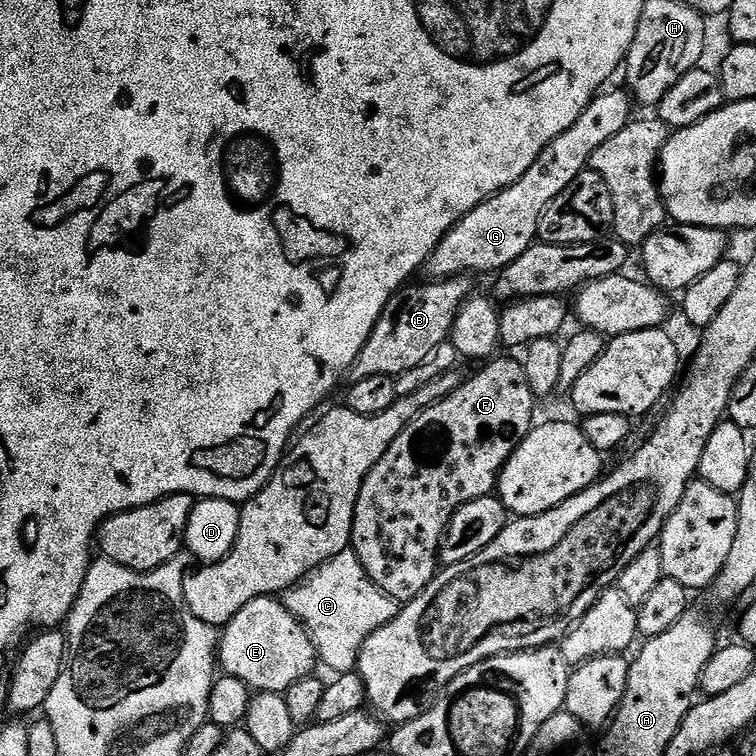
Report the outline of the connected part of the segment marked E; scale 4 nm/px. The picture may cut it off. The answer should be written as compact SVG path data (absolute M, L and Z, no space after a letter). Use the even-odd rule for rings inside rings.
M263 596L244 606L229 624L224 625L218 640L218 664L223 675L246 682L256 692L283 694L317 671L315 668L318 668L318 657L310 634L289 614L288 607L277 597Z

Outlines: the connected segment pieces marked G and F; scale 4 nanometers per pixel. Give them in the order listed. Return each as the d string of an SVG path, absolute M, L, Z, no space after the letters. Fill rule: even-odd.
M604 90L592 100L590 106L570 128L563 132L530 166L518 182L504 188L497 196L482 202L461 219L440 240L440 245L428 260L426 272L436 280L453 276L468 276L472 272L499 273L515 262L522 253L537 243L542 214L591 165L594 150L614 134L618 134L633 119L634 101L627 91Z
M489 359L481 367L485 368L477 376L470 377L465 384L463 381L451 394L439 400L437 404L433 404L431 408L424 409L420 415L415 416L406 426L406 430L402 430L402 434L398 434L398 438L394 438L390 450L386 450L386 454L380 459L378 466L374 466L374 470L370 470L370 474L362 482L362 490L358 494L358 502L354 506L354 522L352 523L352 542L350 548L351 551L358 554L358 562L362 562L362 568L366 570L366 574L370 574L370 582L374 582L374 586L378 586L378 590L382 590L392 600L407 602L418 598L421 592L427 590L429 584L436 578L440 542L444 539L444 531L448 528L452 515L462 506L466 506L483 496L491 496L497 491L500 482L500 471L506 466L510 457L518 450L520 443L528 437L529 432L534 427L532 415L536 412L538 397L530 390L530 381L526 378L526 370L523 363L519 359L500 359Z

